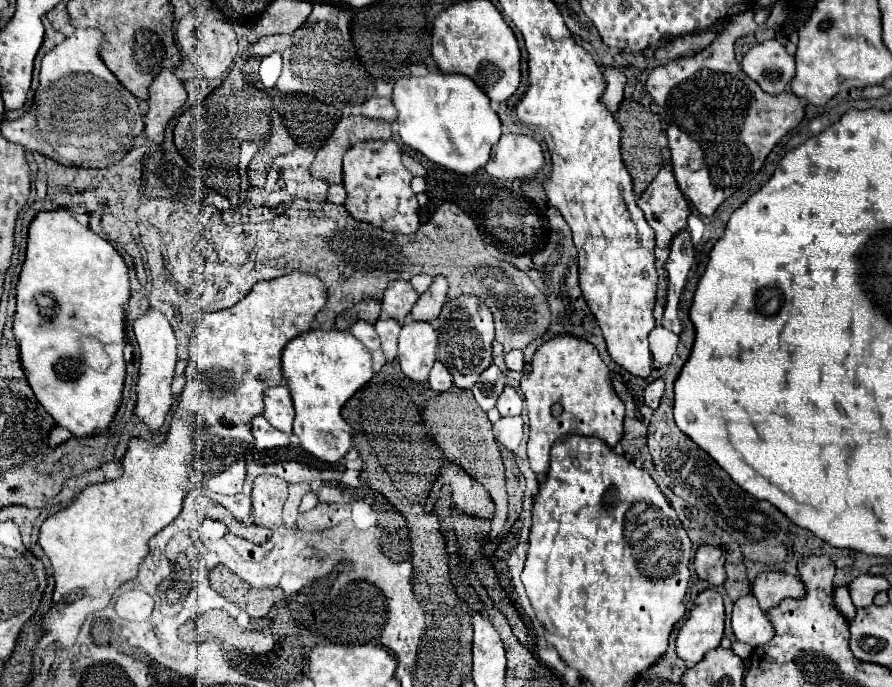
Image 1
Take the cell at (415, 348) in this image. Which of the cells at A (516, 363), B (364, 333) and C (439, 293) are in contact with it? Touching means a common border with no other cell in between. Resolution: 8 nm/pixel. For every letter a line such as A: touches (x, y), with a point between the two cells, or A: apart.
A: apart
B: apart
C: touches (421, 320)

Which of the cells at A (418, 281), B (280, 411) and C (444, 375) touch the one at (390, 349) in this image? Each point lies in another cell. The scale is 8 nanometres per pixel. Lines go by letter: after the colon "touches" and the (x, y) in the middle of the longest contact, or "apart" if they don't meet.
A: apart
B: apart
C: apart

